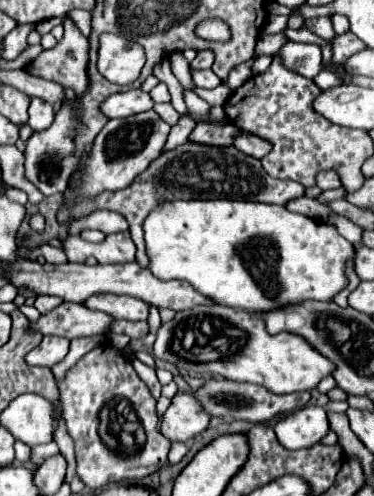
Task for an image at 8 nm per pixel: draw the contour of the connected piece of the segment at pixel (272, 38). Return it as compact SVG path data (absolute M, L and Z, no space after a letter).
M280 31L276 35L262 35L256 43L256 53L258 55L274 55L286 41L288 41L288 37L284 35L284 31Z

